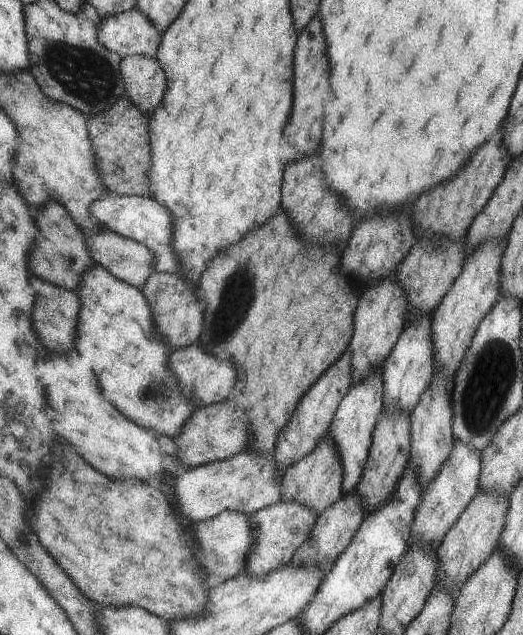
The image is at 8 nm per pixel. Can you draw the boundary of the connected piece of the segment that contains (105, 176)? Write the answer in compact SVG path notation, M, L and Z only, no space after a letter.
M120 96L108 110L87 116L86 129L94 152L94 166L106 193L148 197L148 192L142 188L150 164L149 118L146 112L141 112L140 108L136 108L136 104L125 96Z

